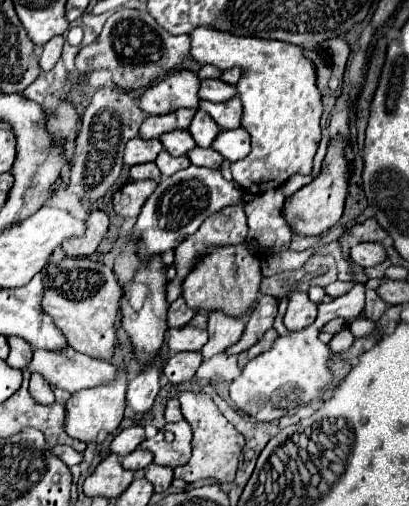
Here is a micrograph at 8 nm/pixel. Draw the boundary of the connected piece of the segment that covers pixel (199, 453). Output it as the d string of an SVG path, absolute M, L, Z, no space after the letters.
M183 391L179 393L179 403L181 403L181 413L185 421L193 429L193 455L187 465L181 465L175 469L175 479L183 479L185 483L193 483L199 479L217 479L219 483L231 483L235 479L237 463L241 449L245 445L245 439L235 431L235 427L219 413L217 405L213 399L203 393L203 391Z

